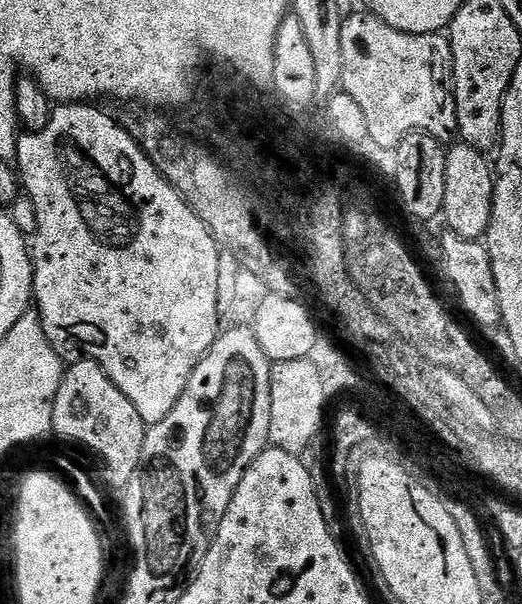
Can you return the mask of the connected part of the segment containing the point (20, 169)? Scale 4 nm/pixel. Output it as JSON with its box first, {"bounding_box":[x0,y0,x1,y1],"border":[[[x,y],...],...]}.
{"bounding_box":[16,101,223,425],"border":[[[71,101],[55,106],[51,113],[51,120],[47,128],[34,134],[22,133],[18,137],[18,153],[16,156],[16,170],[20,176],[24,195],[30,198],[29,206],[34,212],[32,230],[32,262],[34,264],[33,302],[36,304],[36,314],[48,341],[56,349],[56,353],[63,357],[69,356],[69,351],[82,351],[87,359],[95,359],[108,373],[108,377],[136,405],[136,413],[147,425],[164,421],[168,413],[180,401],[180,393],[184,393],[184,385],[192,377],[196,365],[208,353],[208,349],[215,343],[220,334],[218,327],[220,265],[223,256],[220,254],[218,243],[212,233],[205,227],[200,217],[182,199],[181,193],[157,171],[142,147],[126,132],[117,118],[105,115],[98,105],[87,105],[82,101]]]}

